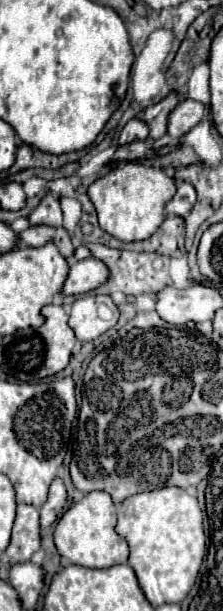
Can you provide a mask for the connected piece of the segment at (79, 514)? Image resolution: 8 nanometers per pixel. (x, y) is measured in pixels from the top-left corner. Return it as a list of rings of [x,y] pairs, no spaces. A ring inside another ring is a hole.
[[[107,492],[85,494],[83,500],[75,502],[59,520],[55,530],[55,546],[67,564],[77,564],[85,568],[109,568],[115,564],[125,564],[129,558],[129,544],[115,532],[117,514]]]

